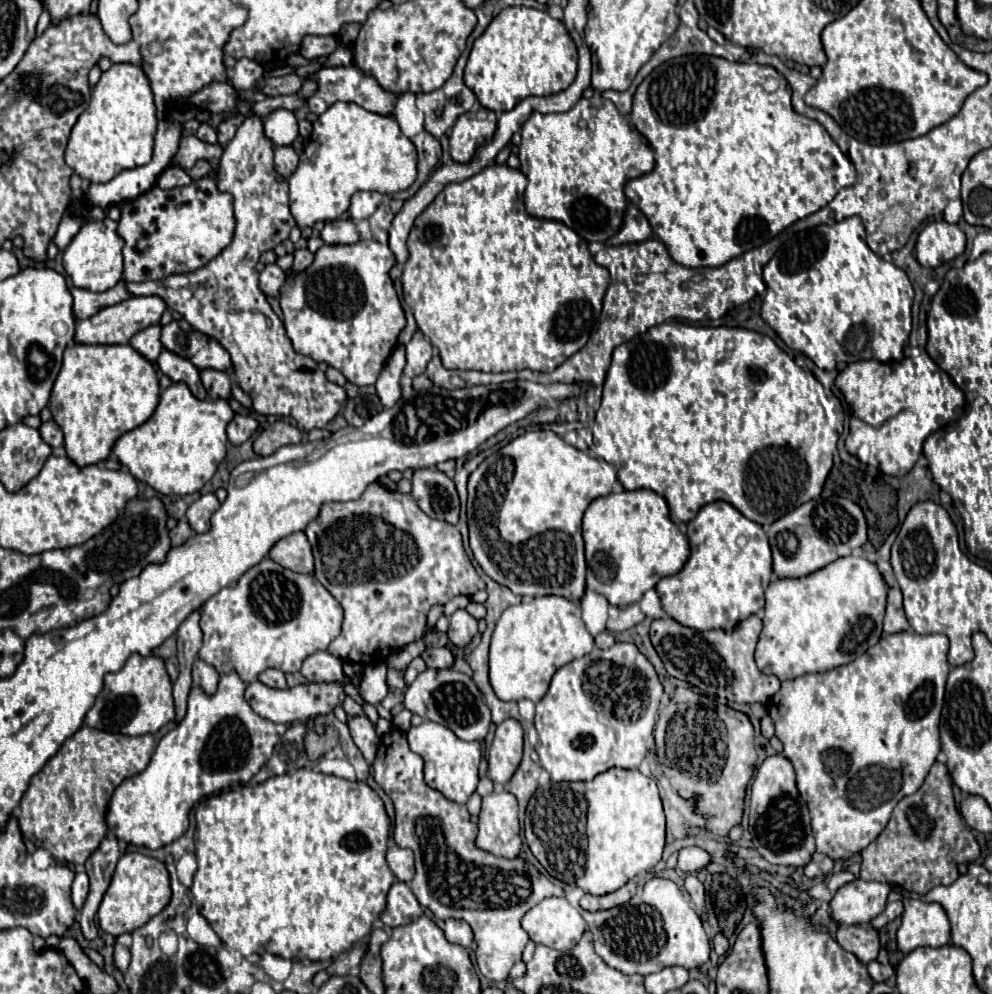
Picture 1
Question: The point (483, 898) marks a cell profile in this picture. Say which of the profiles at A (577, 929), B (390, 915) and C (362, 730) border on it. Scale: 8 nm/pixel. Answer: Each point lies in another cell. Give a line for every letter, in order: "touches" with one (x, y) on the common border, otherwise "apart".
A: touches (532, 907)
B: touches (415, 896)
C: touches (376, 750)

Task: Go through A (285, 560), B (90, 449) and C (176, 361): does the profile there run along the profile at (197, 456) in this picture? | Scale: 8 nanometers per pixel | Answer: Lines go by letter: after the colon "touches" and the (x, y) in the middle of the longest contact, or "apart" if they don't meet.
A: apart
B: touches (138, 425)
C: touches (189, 389)

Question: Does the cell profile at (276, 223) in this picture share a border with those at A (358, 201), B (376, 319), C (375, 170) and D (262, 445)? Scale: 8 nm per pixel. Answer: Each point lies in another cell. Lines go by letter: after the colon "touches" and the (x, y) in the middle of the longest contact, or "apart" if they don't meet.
A: apart
B: touches (293, 346)
C: touches (289, 204)
D: touches (291, 421)

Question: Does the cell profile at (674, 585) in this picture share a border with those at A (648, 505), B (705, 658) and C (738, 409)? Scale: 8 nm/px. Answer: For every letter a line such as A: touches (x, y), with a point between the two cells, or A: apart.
A: touches (683, 564)
B: touches (691, 627)
C: touches (733, 507)

